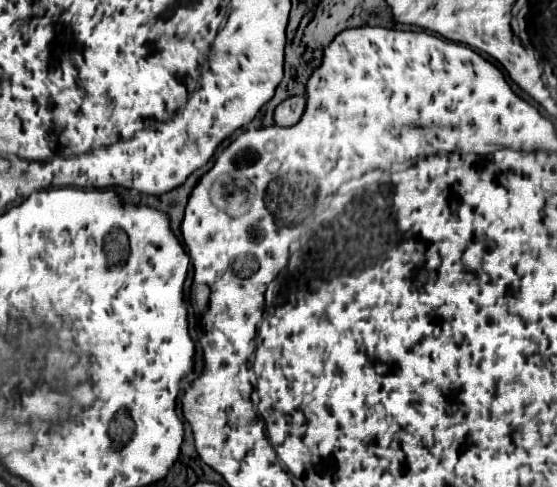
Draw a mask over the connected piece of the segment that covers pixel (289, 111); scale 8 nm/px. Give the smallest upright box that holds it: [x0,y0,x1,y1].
[273,96,305,126]

